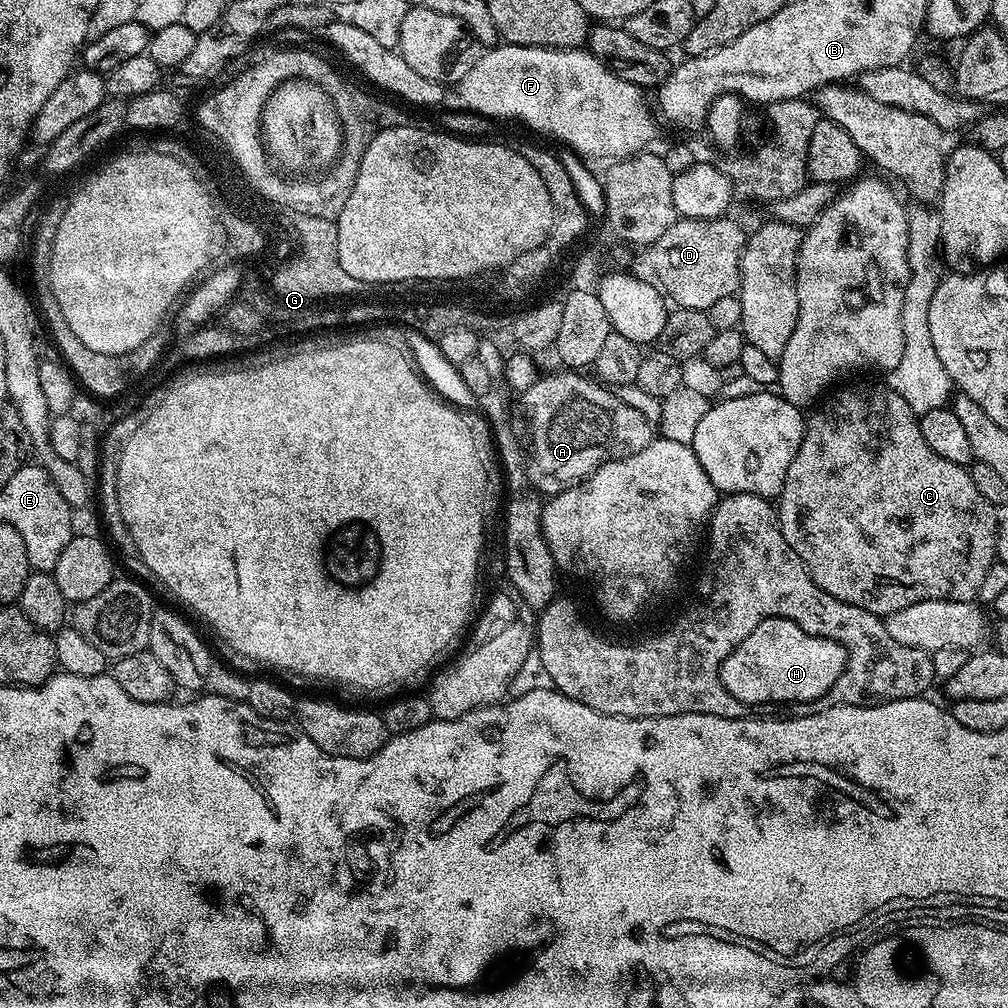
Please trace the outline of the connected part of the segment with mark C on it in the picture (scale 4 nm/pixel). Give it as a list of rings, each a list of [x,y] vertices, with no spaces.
[[[883,383],[880,384],[860,384],[857,388],[844,388],[837,396],[829,395],[823,401],[824,408],[817,407],[817,412],[807,417],[798,454],[794,454],[790,470],[786,470],[786,482],[778,497],[782,534],[788,545],[796,551],[798,558],[802,558],[813,582],[823,592],[847,604],[862,606],[862,610],[870,610],[875,616],[886,618],[892,612],[902,610],[914,602],[927,600],[975,601],[980,595],[982,581],[986,579],[986,570],[990,570],[990,566],[997,563],[997,509],[993,508],[990,502],[986,502],[982,494],[978,494],[978,486],[974,486],[972,473],[965,465],[949,462],[939,454],[934,454],[934,450],[930,450],[926,438],[922,438],[918,414],[910,410],[910,406],[906,406],[902,394]]]

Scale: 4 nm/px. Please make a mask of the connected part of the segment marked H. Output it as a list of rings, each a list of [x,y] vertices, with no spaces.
[[[771,616],[766,618],[739,644],[724,660],[720,667],[726,690],[743,704],[804,704],[807,700],[821,700],[827,697],[828,691],[842,678],[848,665],[848,652],[838,642],[814,634],[806,634],[802,626],[792,620]]]

